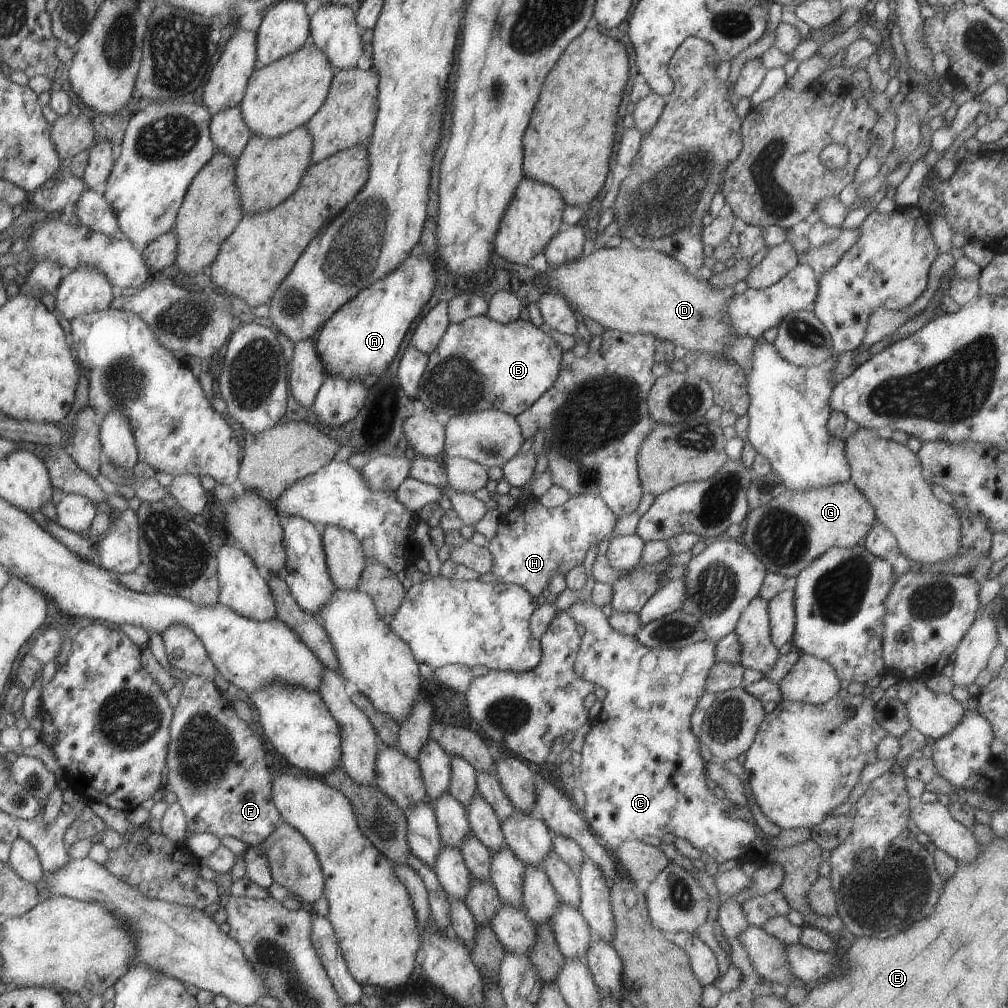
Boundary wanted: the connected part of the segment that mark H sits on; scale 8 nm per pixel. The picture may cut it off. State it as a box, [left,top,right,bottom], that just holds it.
[487,495,616,597]

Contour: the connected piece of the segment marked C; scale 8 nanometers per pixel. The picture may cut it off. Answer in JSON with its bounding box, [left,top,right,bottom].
[567,600,773,865]

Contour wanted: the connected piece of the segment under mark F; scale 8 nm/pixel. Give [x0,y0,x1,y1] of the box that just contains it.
[163,673,283,847]

